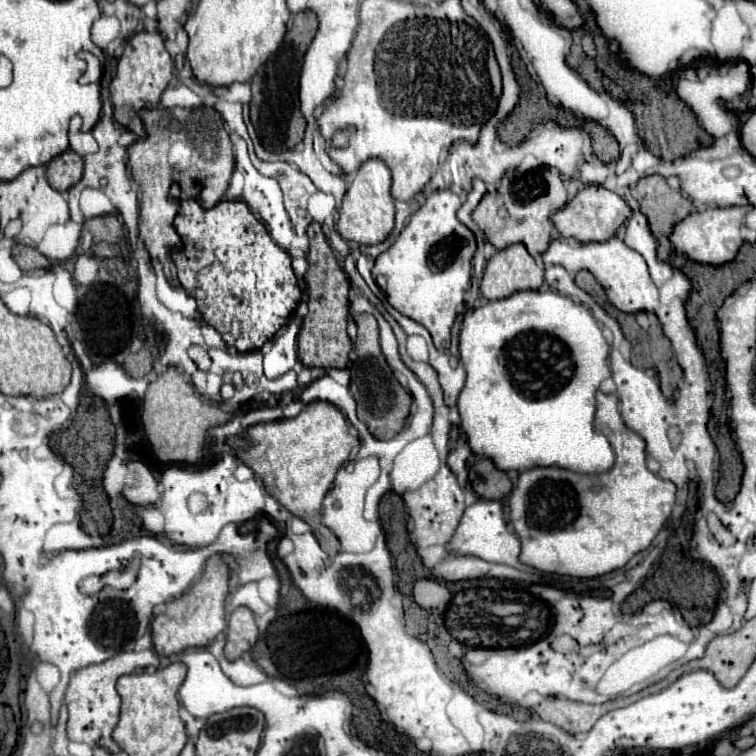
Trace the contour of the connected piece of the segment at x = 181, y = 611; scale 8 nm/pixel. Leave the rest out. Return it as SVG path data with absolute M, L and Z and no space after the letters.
M214 554L206 562L206 570L200 580L184 592L178 600L168 602L166 610L152 620L152 642L154 650L160 656L172 656L186 648L202 648L208 646L216 634L226 628L224 620L224 600L228 596L228 566L222 562L218 554Z

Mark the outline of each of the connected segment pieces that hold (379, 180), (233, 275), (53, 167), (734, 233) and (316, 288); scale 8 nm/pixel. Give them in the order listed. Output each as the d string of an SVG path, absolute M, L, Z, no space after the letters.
M380 158L366 160L356 172L356 178L352 180L350 188L344 194L344 200L340 206L340 220L336 224L338 234L344 240L352 240L356 244L366 244L366 246L384 242L394 228L394 214L396 214L390 188L392 188L390 168Z
M172 186L172 198L178 200L180 210L174 218L176 232L184 242L184 250L174 252L174 264L178 268L178 280L182 288L198 300L198 310L204 314L204 320L214 326L224 342L240 352L260 350L274 334L286 326L290 314L294 312L300 300L298 280L290 266L290 256L272 242L262 222L248 210L244 202L220 202L210 210L204 210L196 200L182 200L180 188Z
M66 150L48 164L48 184L58 192L70 190L74 184L78 184L82 172L84 172L82 158L76 152Z
M708 208L704 212L692 212L688 214L682 222L674 226L674 232L670 236L673 250L680 255L688 256L700 264L726 264L734 260L736 252L742 246L742 236L740 236L740 226L744 224L746 212L750 208Z
M312 222L308 226L308 238L310 238L310 254L308 262L310 268L304 276L308 284L308 314L304 316L302 328L298 332L298 356L304 366L312 368L346 368L348 354L352 350L352 340L346 332L346 318L348 318L348 280L338 266L338 260L322 234L322 228L318 222Z

